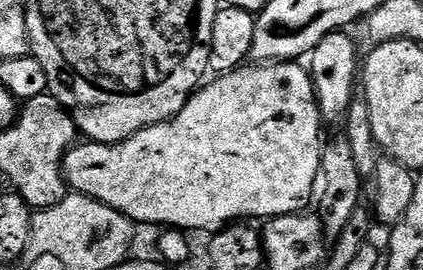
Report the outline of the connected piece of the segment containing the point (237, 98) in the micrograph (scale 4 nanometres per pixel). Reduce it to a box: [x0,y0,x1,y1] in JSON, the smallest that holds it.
[64,60,322,232]

